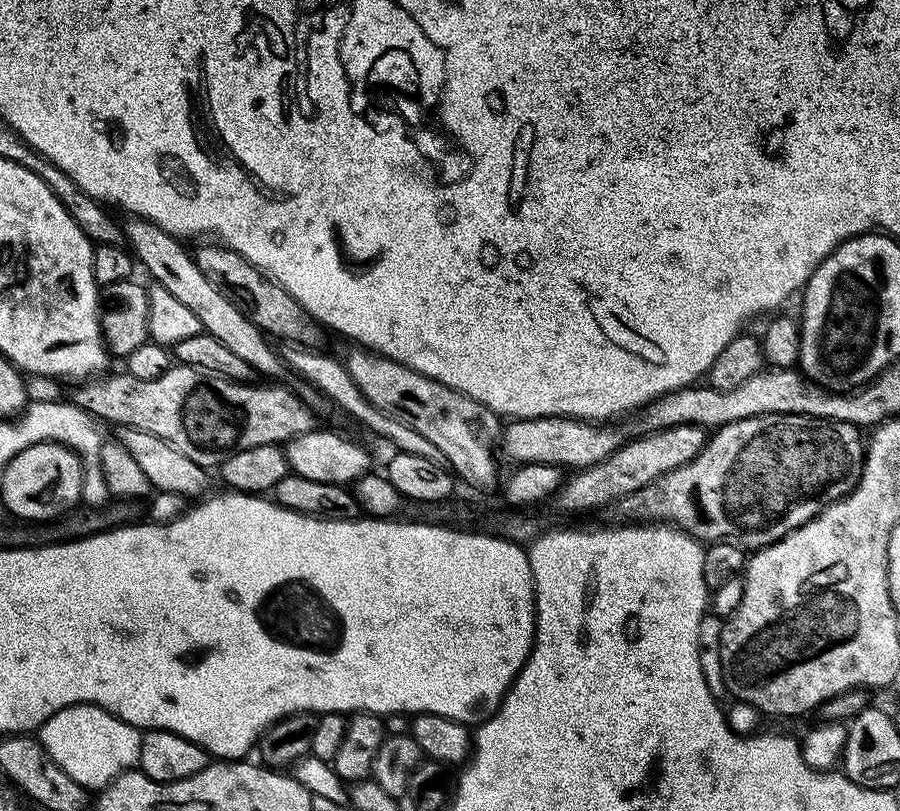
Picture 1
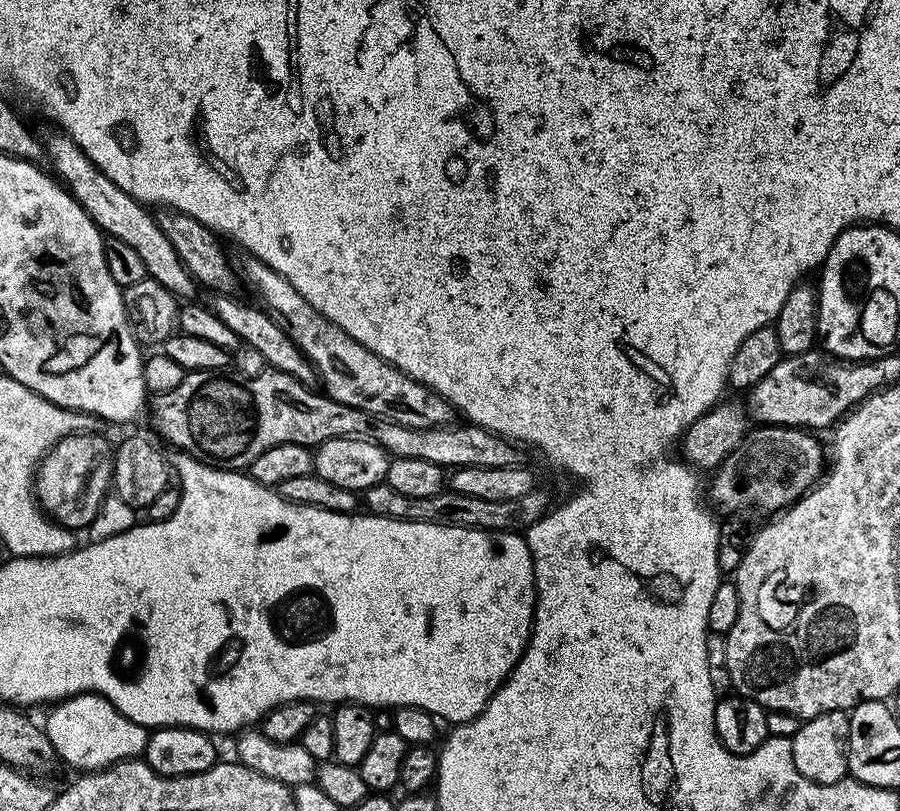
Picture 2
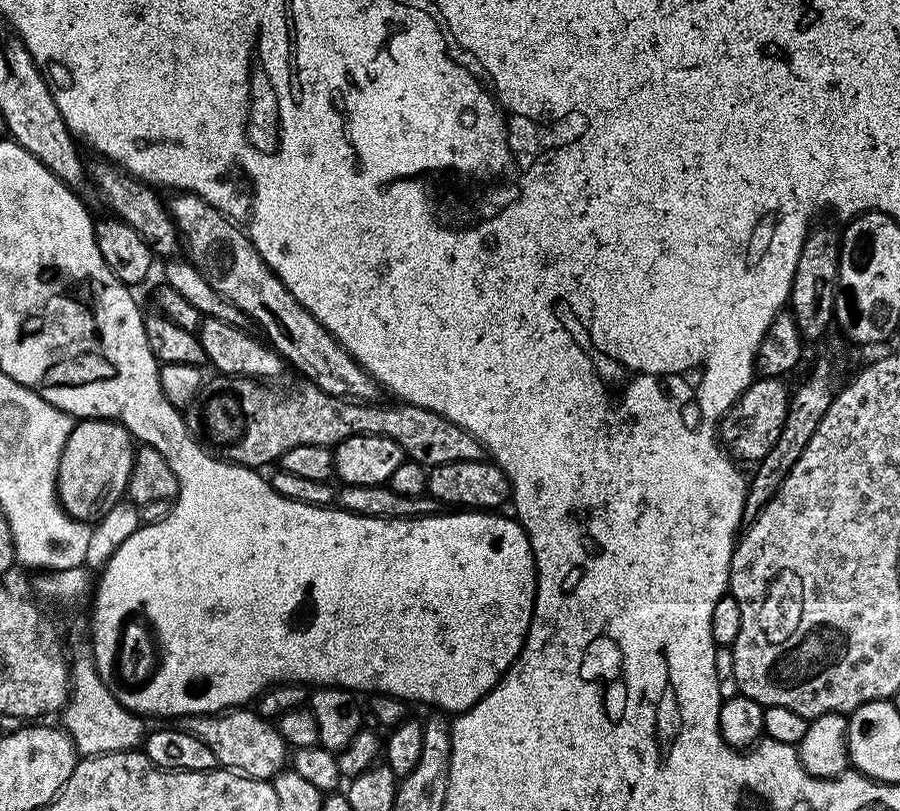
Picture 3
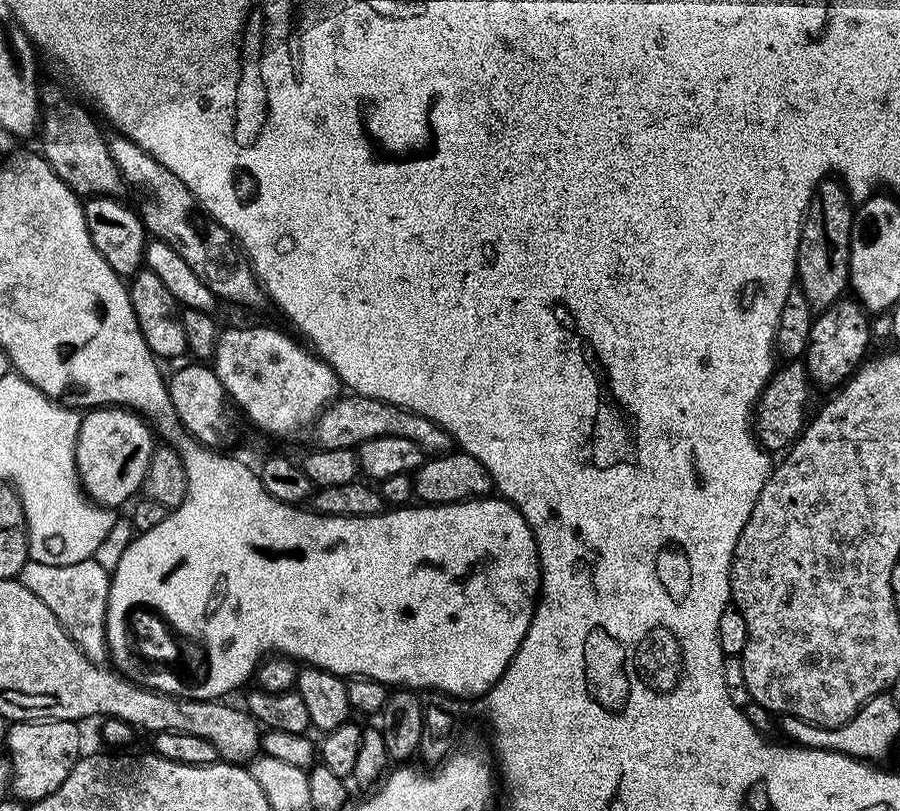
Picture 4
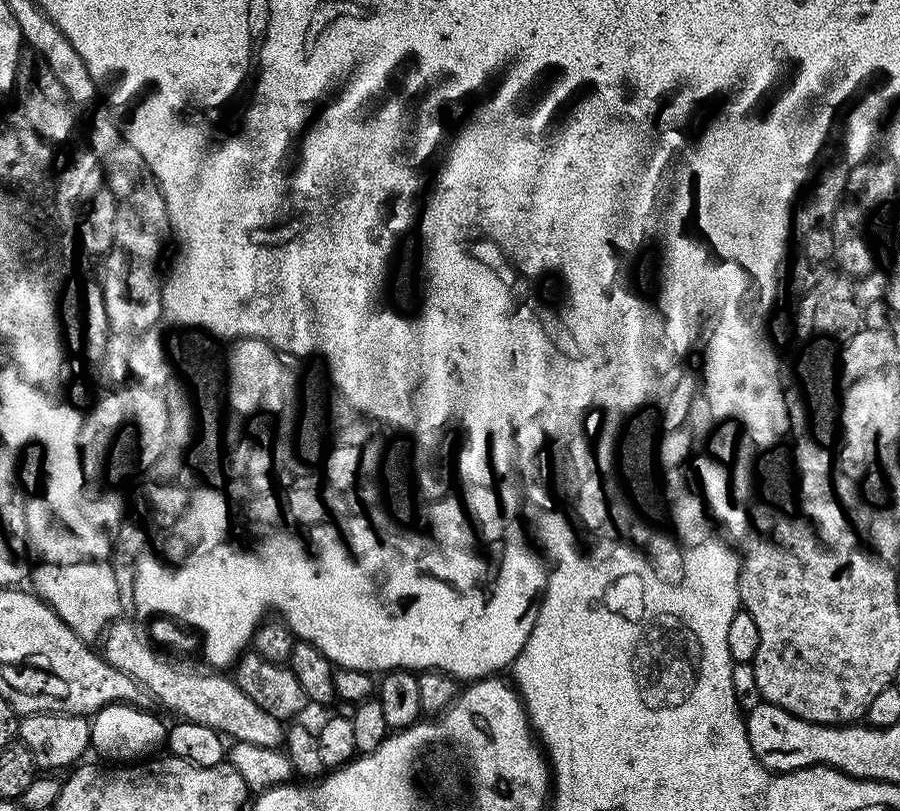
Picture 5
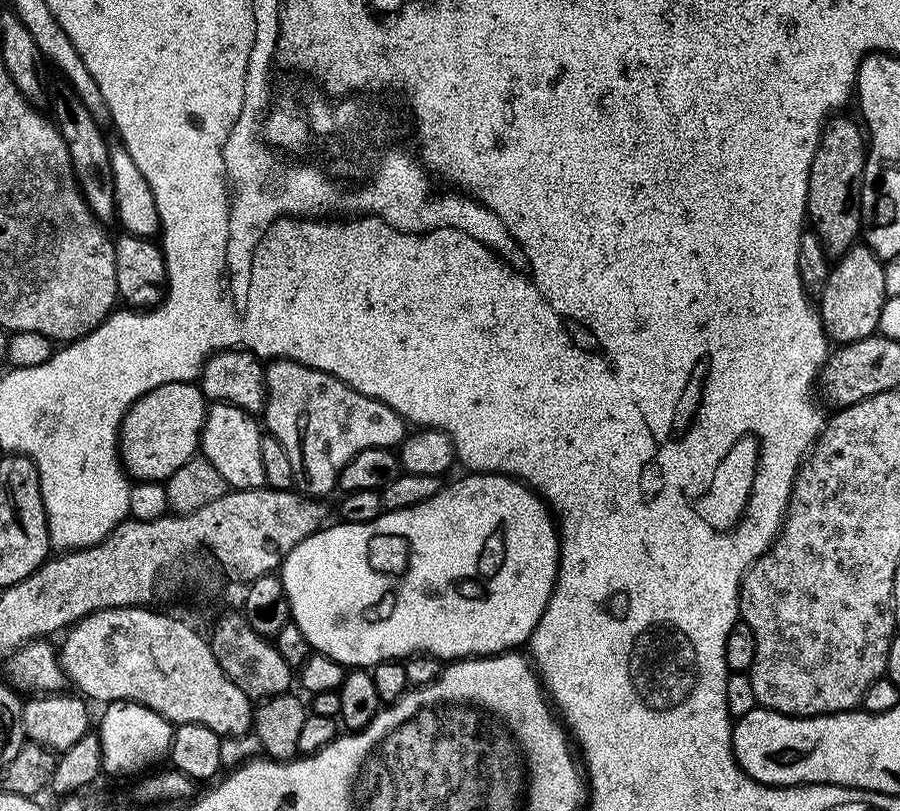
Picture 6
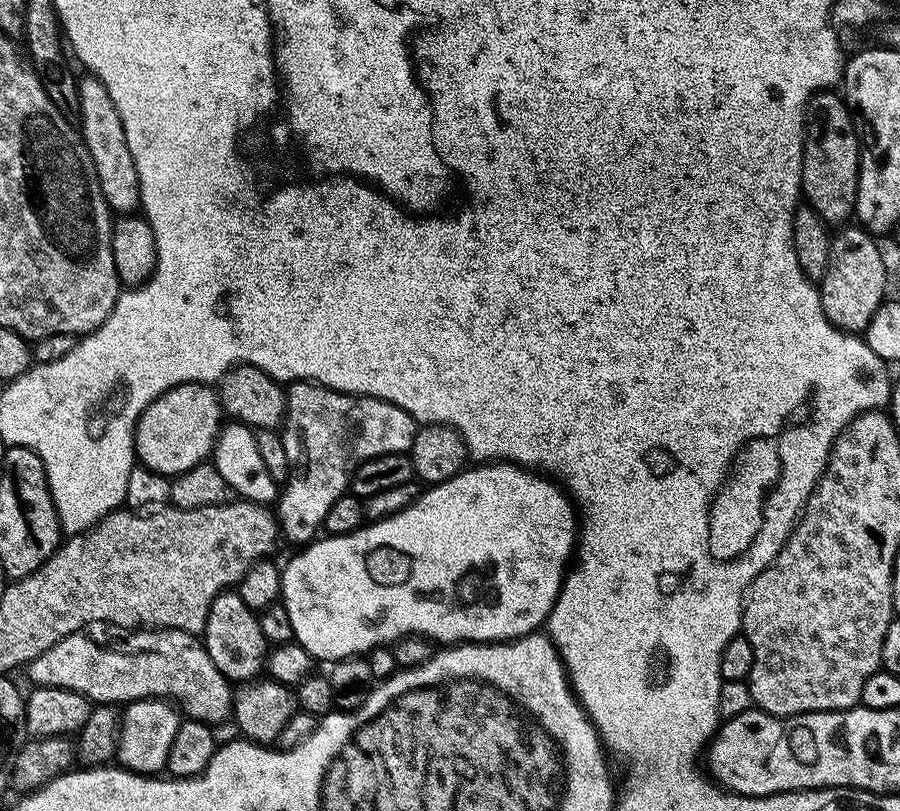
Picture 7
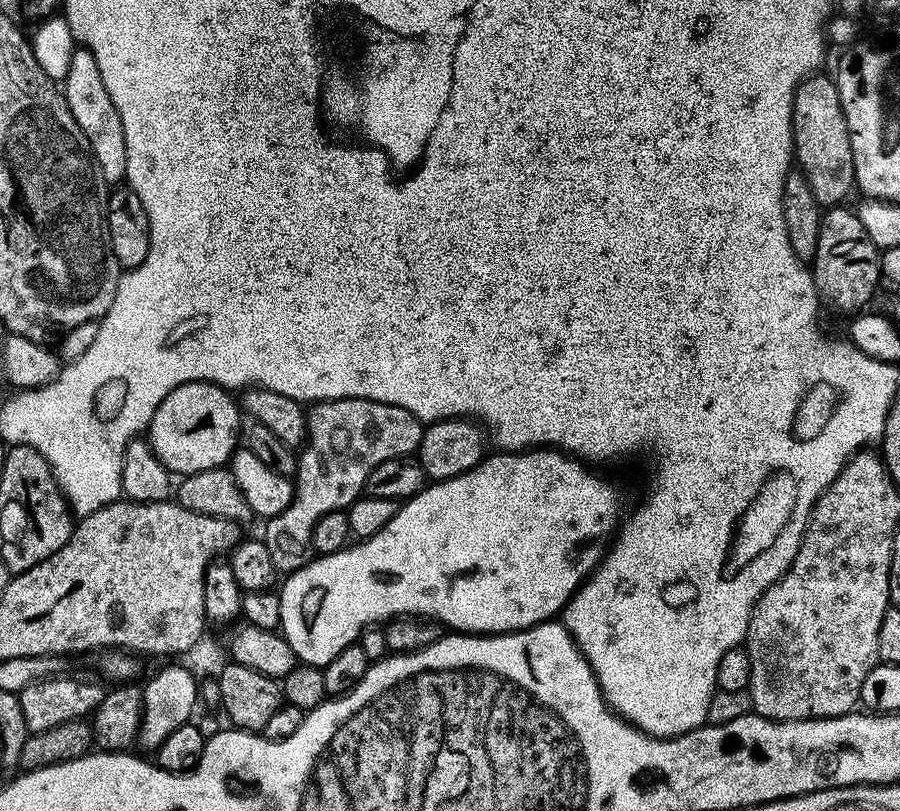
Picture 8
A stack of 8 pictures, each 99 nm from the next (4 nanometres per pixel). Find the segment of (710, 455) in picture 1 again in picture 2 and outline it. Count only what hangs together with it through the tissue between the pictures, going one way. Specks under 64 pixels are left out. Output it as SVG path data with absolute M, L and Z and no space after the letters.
M753 427L744 441L715 469L713 476L716 477L712 480L713 502L724 514L768 518L783 512L809 491L825 471L825 445L823 448L812 436L815 435L811 431L802 428Z

